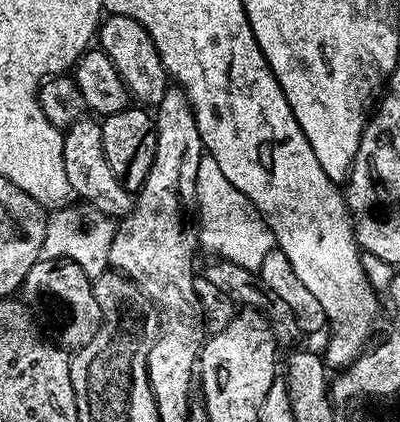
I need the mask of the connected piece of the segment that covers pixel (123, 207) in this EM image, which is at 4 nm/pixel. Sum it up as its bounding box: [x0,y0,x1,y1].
[62,116,134,216]

